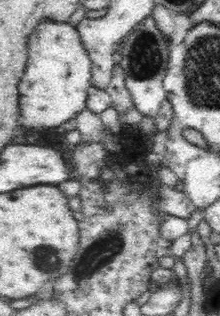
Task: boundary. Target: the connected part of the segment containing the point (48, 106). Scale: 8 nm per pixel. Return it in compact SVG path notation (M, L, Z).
M45 19L27 40L28 60L18 83L19 123L26 132L40 132L62 126L87 107L91 87L91 61L77 27Z

